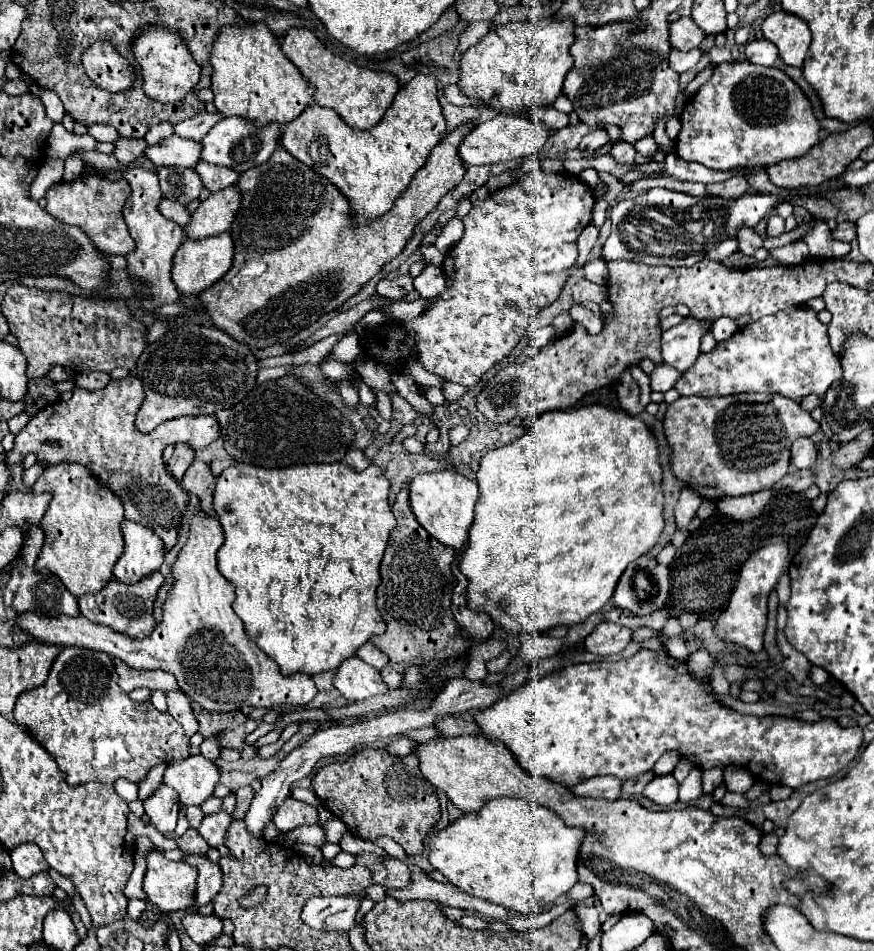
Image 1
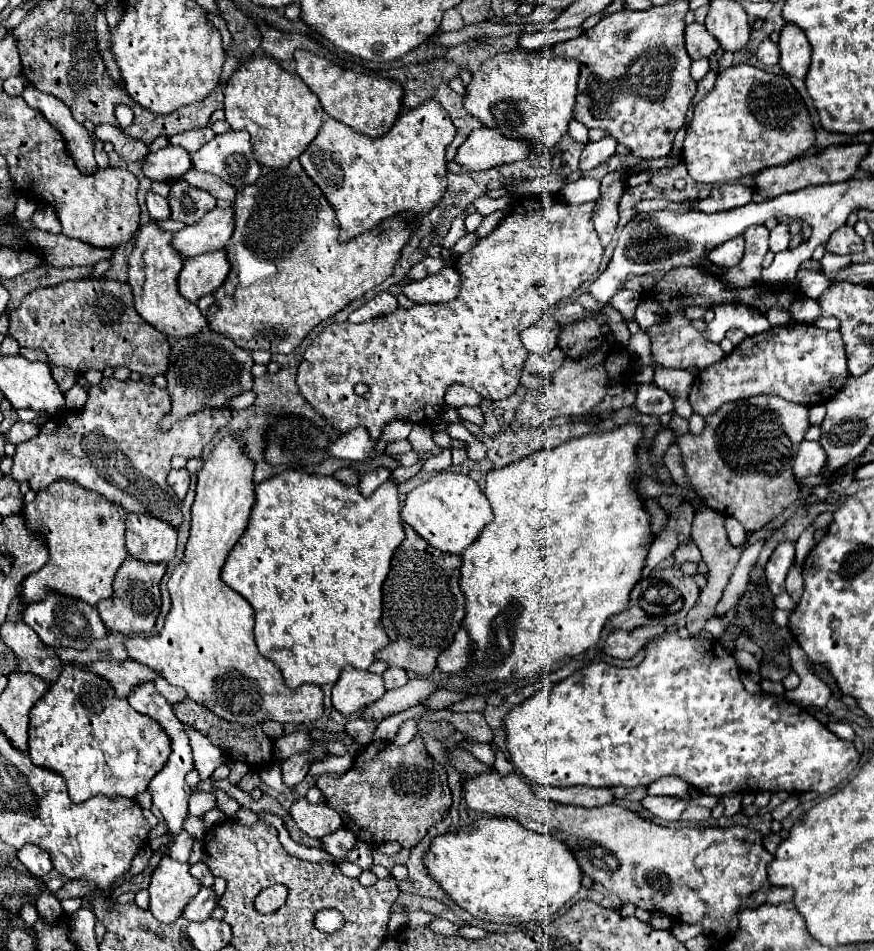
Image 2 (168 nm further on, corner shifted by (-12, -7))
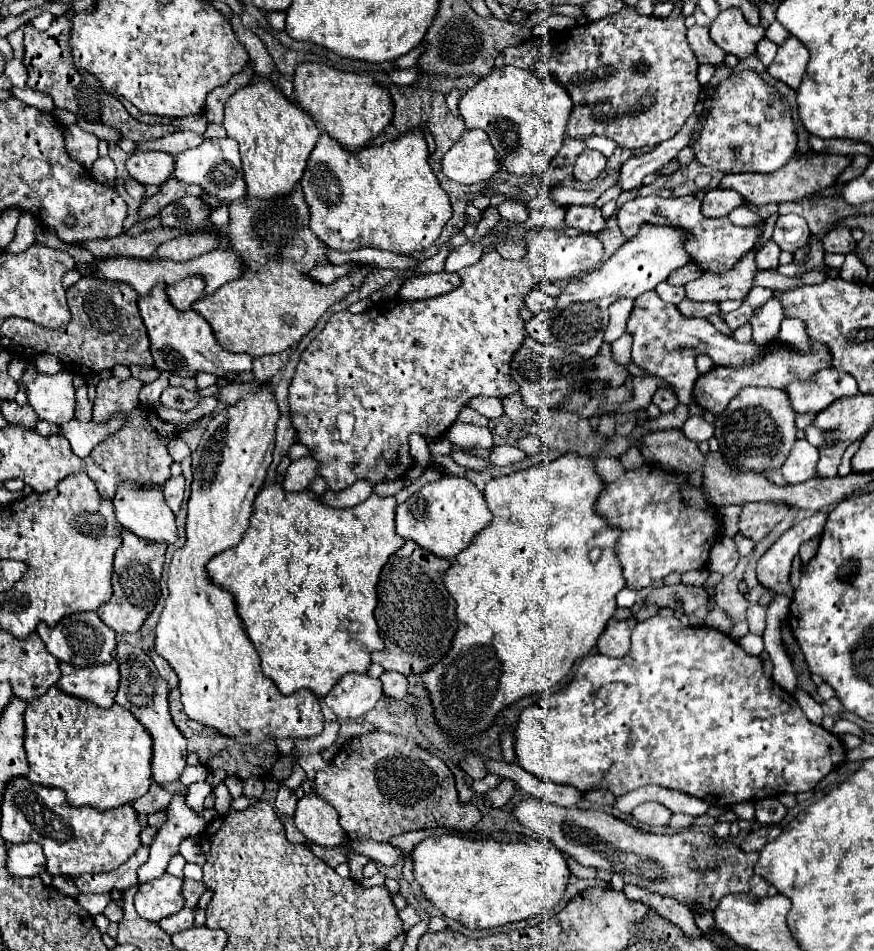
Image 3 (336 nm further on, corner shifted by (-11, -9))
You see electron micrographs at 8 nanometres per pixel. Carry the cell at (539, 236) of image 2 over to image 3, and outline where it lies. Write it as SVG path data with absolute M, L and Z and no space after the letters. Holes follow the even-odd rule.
M507 227L503 229L503 239L507 237L525 243L525 257L509 261L503 259L493 245L487 245L475 265L459 271L461 285L455 291L419 301L395 297L373 303L359 315L349 311L333 313L327 325L301 353L289 387L291 419L299 443L313 449L311 457L319 461L319 473L325 477L331 491L341 491L357 479L369 479L371 483L401 479L413 465L407 443L411 433L435 439L445 435L471 397L485 395L503 399L517 393L519 387L511 379L511 359L527 337L525 323L519 315L525 305L525 295L537 289L541 281L577 279L597 269L603 259L603 243L593 233L561 237L553 229Z

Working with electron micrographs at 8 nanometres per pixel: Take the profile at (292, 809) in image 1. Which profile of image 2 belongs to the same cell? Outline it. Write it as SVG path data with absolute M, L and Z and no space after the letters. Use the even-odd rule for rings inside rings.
M298 799L292 805L290 815L308 837L322 839L342 827L342 819L340 819L338 811L330 809L326 803L312 805L306 799Z

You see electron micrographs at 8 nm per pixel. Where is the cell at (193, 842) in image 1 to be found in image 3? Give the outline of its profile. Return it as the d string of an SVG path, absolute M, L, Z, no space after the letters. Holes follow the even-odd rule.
M185 879L185 885L183 885L183 895L185 895L185 905L187 907L195 907L199 897L207 891L205 883L203 881L193 881L193 879Z

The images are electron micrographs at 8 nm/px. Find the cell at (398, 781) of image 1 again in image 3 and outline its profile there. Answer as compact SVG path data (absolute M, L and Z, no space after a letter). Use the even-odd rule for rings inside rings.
M385 731L345 743L337 757L323 771L317 771L315 793L339 813L339 825L349 839L387 843L395 833L445 827L445 823L451 823L451 829L467 831L481 819L475 805L459 803L453 773L439 757L409 743L403 735Z

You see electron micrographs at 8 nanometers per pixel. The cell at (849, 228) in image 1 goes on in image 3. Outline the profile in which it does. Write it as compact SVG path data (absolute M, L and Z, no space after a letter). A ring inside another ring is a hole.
M835 227L835 229L831 229L825 235L825 239L823 239L823 249L827 253L843 253L843 255L847 255L855 247L857 247L857 243L851 237L851 229L847 229L847 227Z

